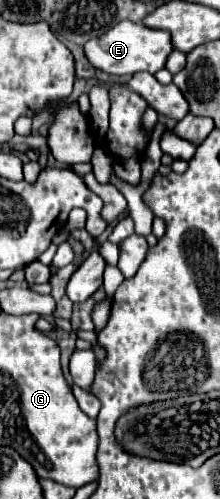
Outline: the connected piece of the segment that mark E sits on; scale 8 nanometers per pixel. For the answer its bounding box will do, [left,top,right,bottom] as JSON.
[84,21,172,75]

